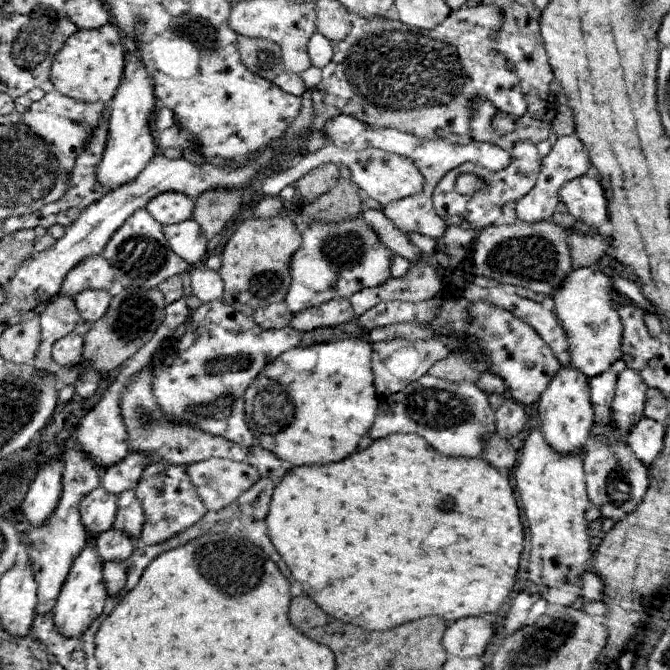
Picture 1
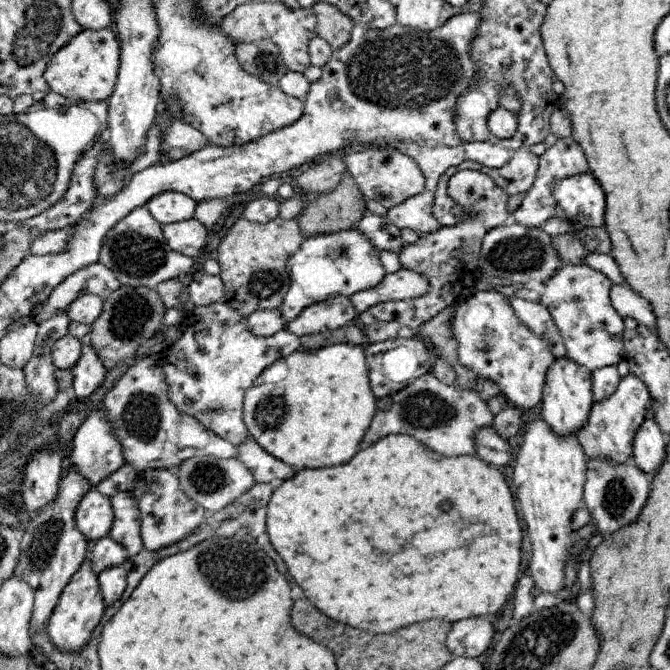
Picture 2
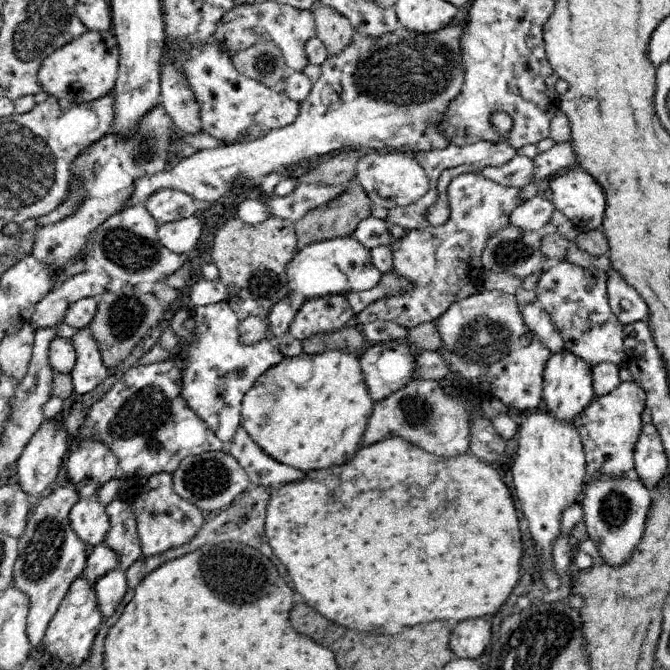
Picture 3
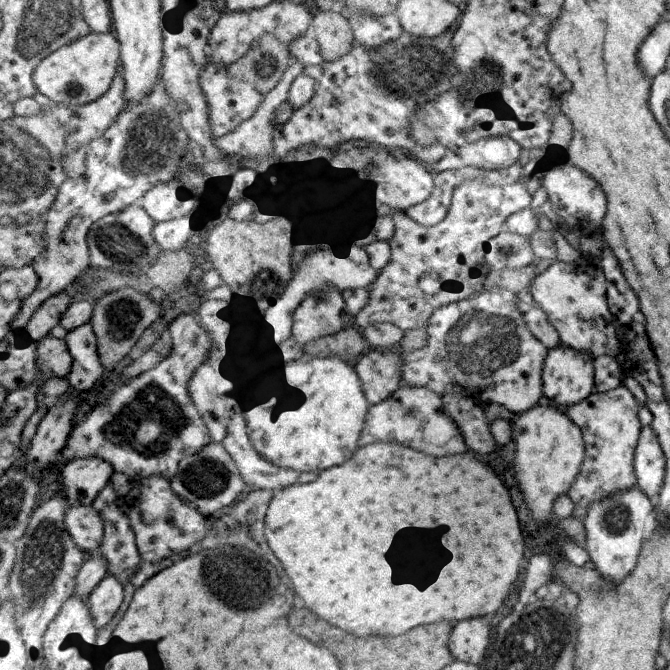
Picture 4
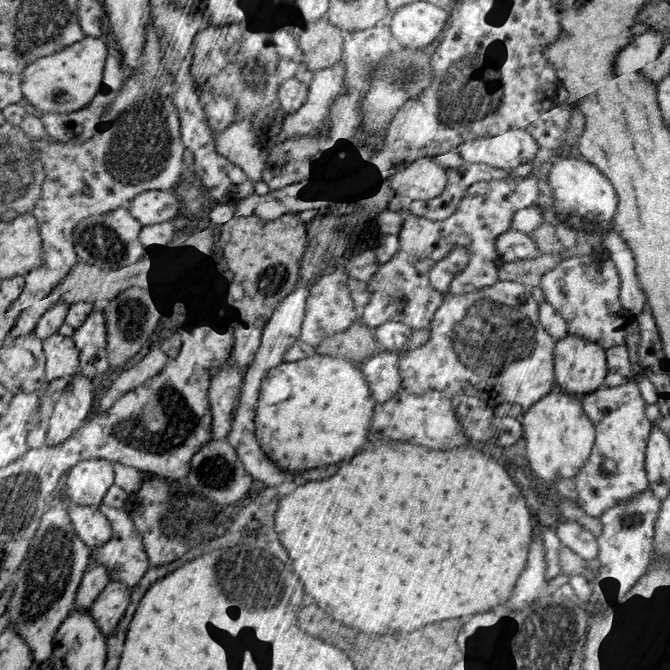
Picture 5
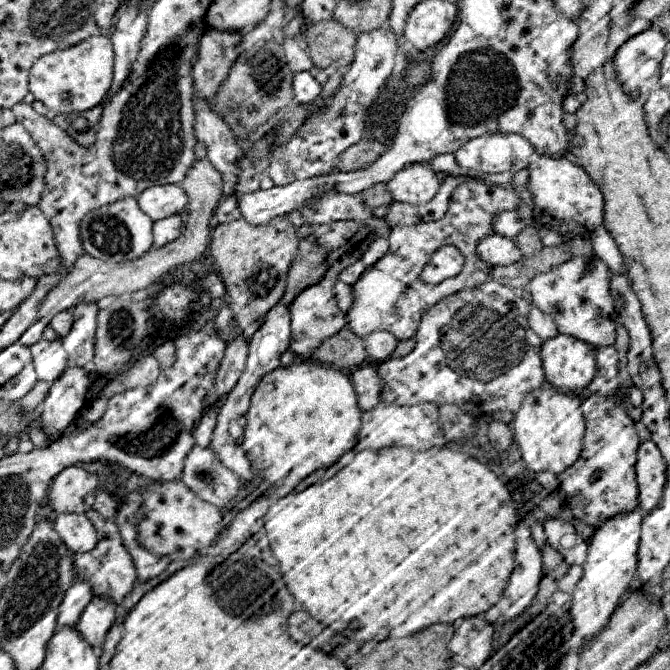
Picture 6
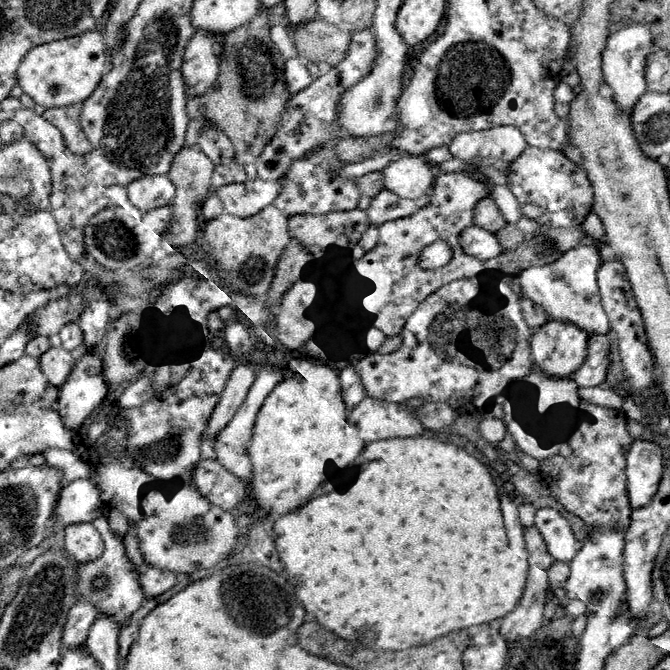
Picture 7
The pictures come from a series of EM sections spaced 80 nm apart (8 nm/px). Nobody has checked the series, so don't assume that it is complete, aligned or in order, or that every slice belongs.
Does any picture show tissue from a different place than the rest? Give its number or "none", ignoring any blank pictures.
none

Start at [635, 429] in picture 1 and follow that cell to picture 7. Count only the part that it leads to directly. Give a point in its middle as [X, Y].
[646, 461]

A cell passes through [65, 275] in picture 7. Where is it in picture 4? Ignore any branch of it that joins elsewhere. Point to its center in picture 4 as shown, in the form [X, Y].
[11, 247]

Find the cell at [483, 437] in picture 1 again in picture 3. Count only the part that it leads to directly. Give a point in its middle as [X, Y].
[424, 414]

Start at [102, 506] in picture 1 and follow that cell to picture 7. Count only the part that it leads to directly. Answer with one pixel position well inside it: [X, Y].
[83, 542]

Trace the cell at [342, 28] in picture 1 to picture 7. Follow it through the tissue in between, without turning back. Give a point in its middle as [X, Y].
[318, 42]

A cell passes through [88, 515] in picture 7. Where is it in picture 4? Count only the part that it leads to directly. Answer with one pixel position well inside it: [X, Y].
[83, 479]

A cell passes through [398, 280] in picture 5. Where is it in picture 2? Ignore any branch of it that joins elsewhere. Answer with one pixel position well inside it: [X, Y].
[449, 259]

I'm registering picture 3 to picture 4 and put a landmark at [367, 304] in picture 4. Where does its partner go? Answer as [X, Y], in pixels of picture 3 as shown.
[367, 304]

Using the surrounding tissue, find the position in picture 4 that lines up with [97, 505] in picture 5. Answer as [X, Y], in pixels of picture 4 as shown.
[87, 509]

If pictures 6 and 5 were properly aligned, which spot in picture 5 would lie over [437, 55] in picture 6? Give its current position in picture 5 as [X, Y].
[427, 59]

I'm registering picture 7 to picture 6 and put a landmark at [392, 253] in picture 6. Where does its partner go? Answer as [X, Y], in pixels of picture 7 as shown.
[382, 245]

